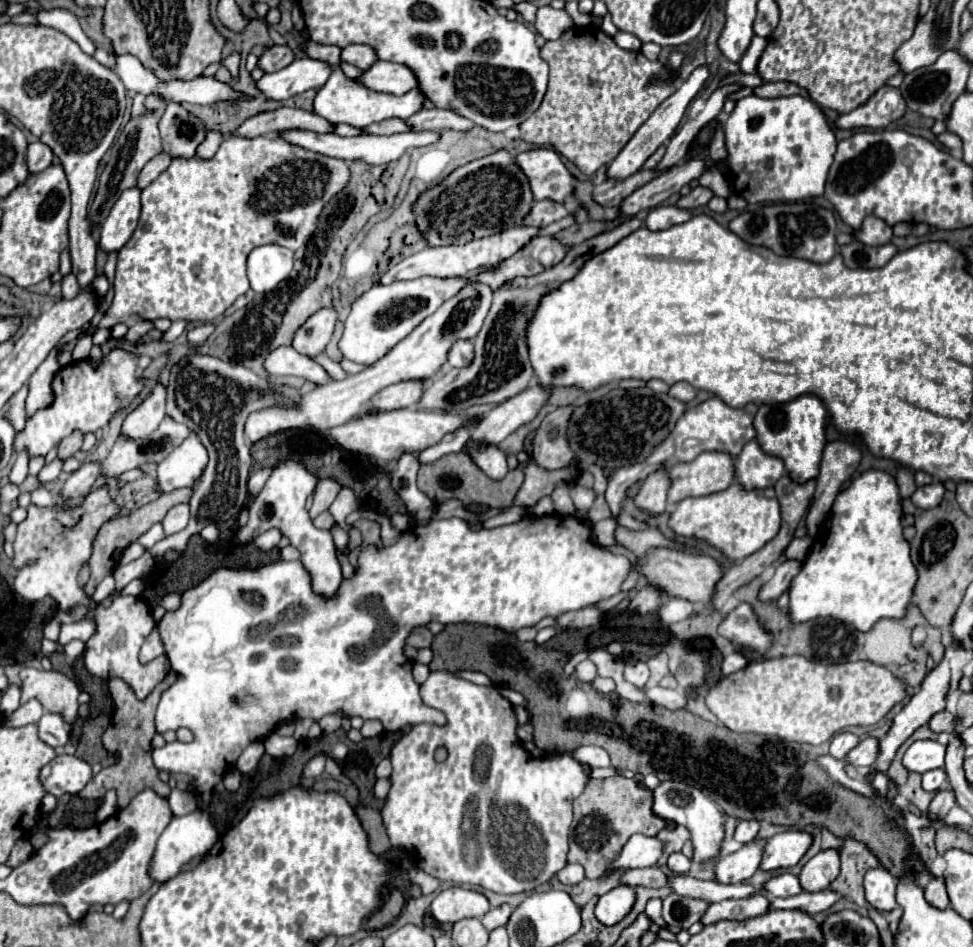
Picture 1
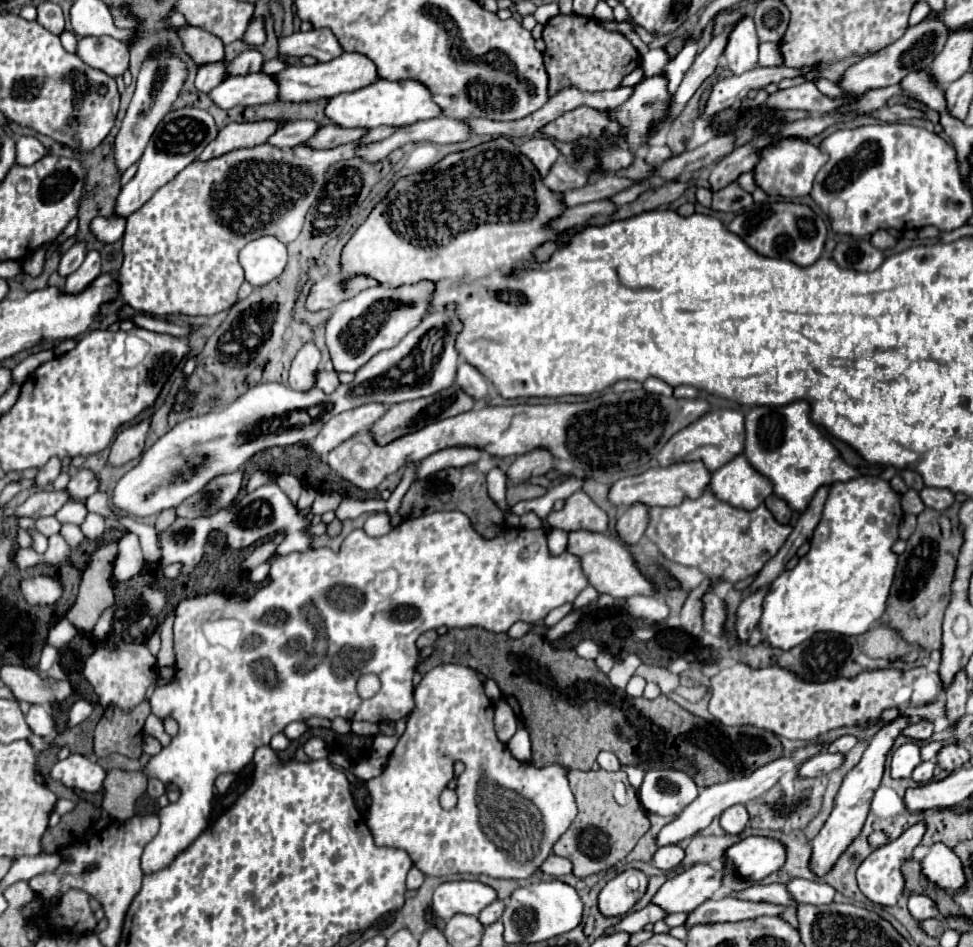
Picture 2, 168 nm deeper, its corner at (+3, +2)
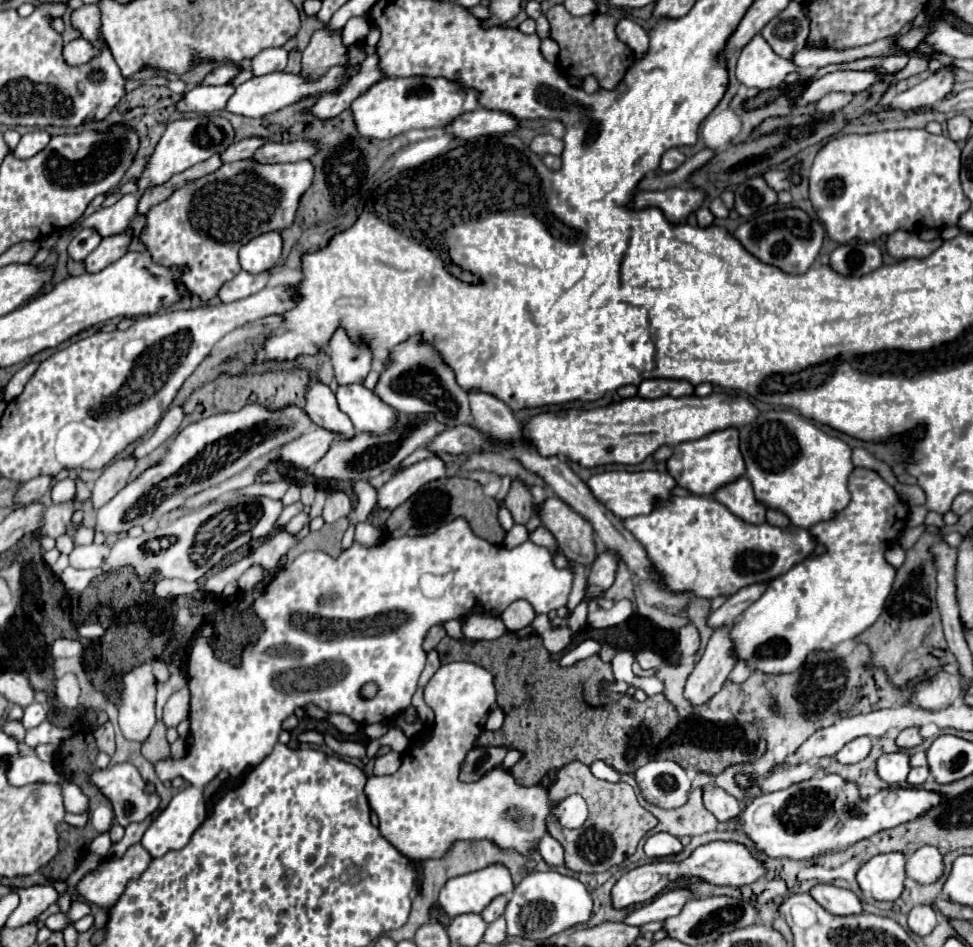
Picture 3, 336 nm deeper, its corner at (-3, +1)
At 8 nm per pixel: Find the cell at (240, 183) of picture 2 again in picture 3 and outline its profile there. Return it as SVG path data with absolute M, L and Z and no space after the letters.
M240 159L234 163L224 163L210 175L204 175L196 181L190 181L176 189L166 201L154 205L144 213L146 223L140 233L140 243L152 255L152 261L164 267L178 267L182 273L178 277L178 285L182 285L188 295L196 295L202 301L210 301L218 295L220 287L240 273L238 249L246 245L250 239L270 233L284 231L294 225L296 211L302 195L314 181L314 165L312 161L296 161L296 163L258 163L254 159Z

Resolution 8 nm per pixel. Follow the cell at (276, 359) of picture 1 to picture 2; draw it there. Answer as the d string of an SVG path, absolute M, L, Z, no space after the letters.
M320 370L320 372L318 372L318 382L316 382L316 386L318 386L322 392L332 394L332 392L340 386L340 380L338 380L338 376L336 376L334 370L332 370L332 372Z

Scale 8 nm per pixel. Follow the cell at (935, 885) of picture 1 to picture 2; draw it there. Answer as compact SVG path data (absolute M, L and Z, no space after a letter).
M912 894L910 896L910 900L908 900L908 912L912 914L912 918L916 922L922 922L922 920L938 916L936 904L928 896L922 896L922 894Z

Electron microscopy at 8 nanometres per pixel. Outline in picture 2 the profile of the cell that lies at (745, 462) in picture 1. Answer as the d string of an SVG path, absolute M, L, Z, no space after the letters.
M740 454L712 474L706 490L734 508L756 510L772 494L772 484Z

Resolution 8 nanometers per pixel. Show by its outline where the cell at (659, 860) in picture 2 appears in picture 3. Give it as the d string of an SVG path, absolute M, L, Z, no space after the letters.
M654 833L646 841L644 851L650 859L664 859L664 857L670 857L670 855L678 855L682 851L682 843L668 833Z

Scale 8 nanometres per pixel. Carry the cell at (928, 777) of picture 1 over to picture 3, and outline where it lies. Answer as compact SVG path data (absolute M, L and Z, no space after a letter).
M914 767L910 771L910 775L908 775L908 783L914 785L914 787L918 787L918 785L922 785L928 779L928 775L930 775L928 767Z

